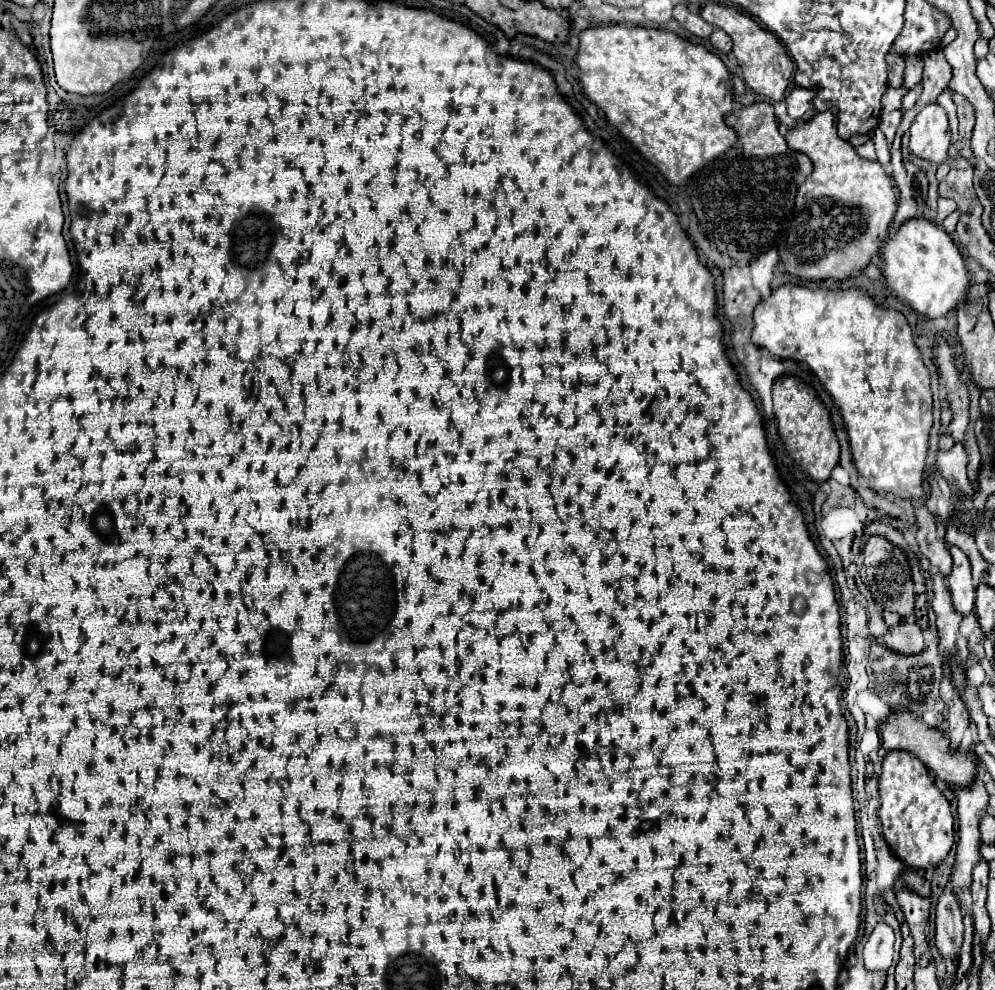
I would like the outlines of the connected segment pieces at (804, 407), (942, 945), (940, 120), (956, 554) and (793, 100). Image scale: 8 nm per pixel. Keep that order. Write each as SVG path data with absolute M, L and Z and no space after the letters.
M796 376L778 378L774 384L774 414L778 420L778 434L788 454L812 476L814 482L826 482L840 460L840 444L832 428L830 412L818 398L816 390Z
M944 888L936 906L936 946L944 958L958 958L962 946L962 910L960 900L950 888Z
M930 104L924 108L910 128L910 150L936 166L948 158L950 148L950 128L948 116L940 104Z
M948 546L950 554L952 554L952 572L948 576L948 584L950 584L950 590L952 590L952 600L954 600L954 606L960 614L970 614L974 610L974 592L976 592L976 586L972 582L972 574L970 574L970 560L964 552L960 552L958 546Z
M796 86L788 96L786 96L786 104L788 104L788 114L794 120L808 120L814 114L814 94L812 88L800 88Z

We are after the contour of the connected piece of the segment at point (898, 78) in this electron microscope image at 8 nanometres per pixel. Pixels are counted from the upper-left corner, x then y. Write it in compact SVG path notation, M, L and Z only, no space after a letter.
M896 52L886 54L886 64L888 64L888 85L898 86L902 82L902 72L904 72L904 58L898 56Z

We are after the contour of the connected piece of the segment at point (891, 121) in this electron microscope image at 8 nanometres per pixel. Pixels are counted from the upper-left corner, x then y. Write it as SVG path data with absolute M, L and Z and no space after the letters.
M902 106L900 110L890 112L890 114L882 114L882 118L880 118L878 128L884 132L888 144L892 144L892 140L894 140L894 134L896 134L896 128L898 128L898 124L900 124L900 120L902 120L902 112L904 112L904 110L908 110L908 108Z

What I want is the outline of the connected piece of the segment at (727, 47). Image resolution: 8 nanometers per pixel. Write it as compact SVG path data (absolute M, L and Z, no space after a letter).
M714 30L712 32L712 36L710 36L710 44L716 48L716 50L720 50L722 54L728 54L730 50L732 50L732 40L730 40L730 36L726 34L726 32L722 32L722 30Z

